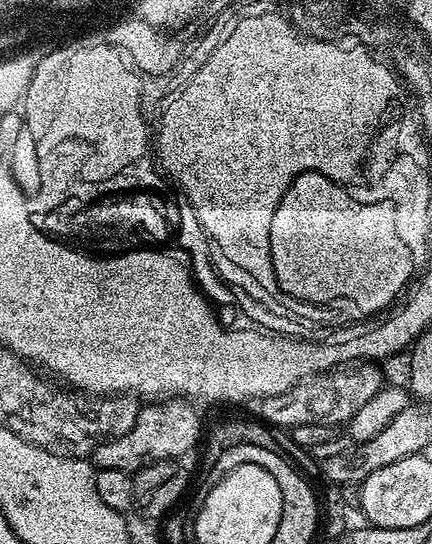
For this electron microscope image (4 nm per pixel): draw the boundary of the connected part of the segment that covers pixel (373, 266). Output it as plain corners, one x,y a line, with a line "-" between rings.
356,200
353,212
341,212
341,204
329,204
329,212
317,212
321,204
309,204
313,212
309,212
305,204
297,204
297,208
293,208
293,204
277,207
275,218
271,218
271,262
275,266
277,287
286,297
318,306
332,300
350,300
356,311
377,314
388,309
388,304
400,294
401,287
409,279
414,279
415,252
412,247
409,249
408,242
397,229
398,209
389,212
389,208
385,208
385,200
379,202
381,208
361,208
363,203
364,200

